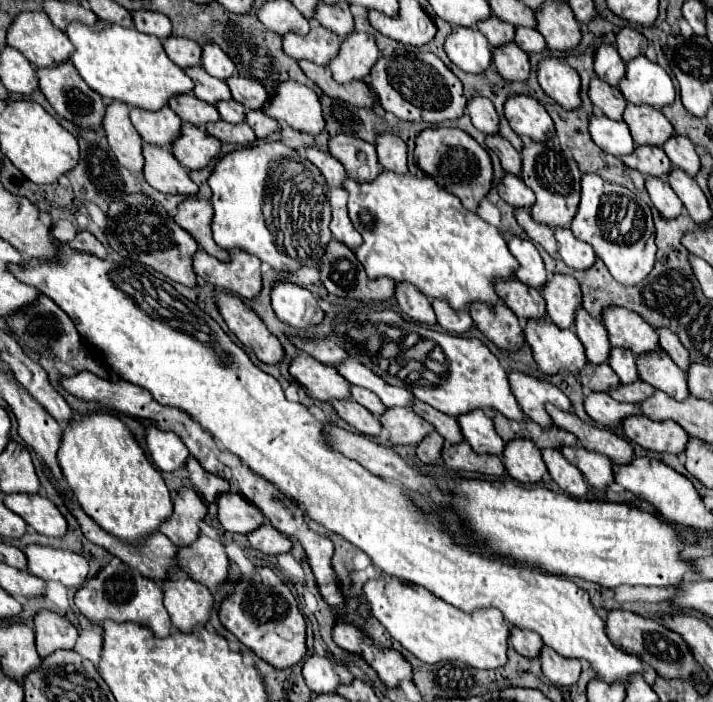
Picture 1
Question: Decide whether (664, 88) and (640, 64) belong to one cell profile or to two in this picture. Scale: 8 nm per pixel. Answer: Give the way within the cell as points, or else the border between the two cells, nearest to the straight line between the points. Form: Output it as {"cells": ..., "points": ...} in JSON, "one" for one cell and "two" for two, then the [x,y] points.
{"cells":"one","points":[[655,76]]}

